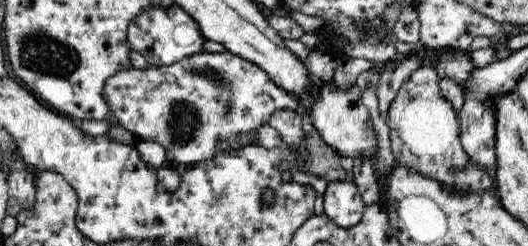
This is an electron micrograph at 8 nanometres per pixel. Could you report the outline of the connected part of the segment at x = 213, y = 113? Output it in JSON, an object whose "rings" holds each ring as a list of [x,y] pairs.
{"rings":[[[229,51],[192,54],[187,58],[180,59],[179,62],[171,63],[169,66],[150,66],[143,68],[143,70],[135,68],[121,70],[121,72],[117,72],[117,74],[113,74],[113,76],[107,78],[107,84],[103,86],[103,97],[105,97],[107,103],[109,103],[109,112],[112,119],[116,120],[129,132],[136,134],[139,140],[158,142],[161,146],[164,146],[164,149],[167,150],[167,160],[173,160],[174,156],[177,164],[189,164],[191,162],[211,160],[217,153],[219,142],[229,140],[231,136],[237,136],[237,134],[245,134],[251,132],[251,130],[258,130],[258,128],[267,124],[271,114],[276,110],[291,109],[295,111],[299,108],[298,98],[296,98],[294,92],[285,92],[268,77],[268,74],[262,68],[241,58],[237,54],[231,54]]]}

